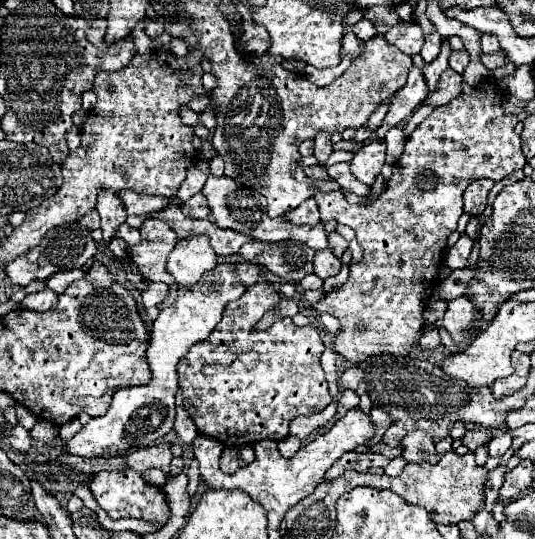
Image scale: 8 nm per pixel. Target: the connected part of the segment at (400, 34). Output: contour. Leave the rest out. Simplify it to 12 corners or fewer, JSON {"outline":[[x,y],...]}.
{"outline":[[397,23],[385,39],[407,55],[417,55],[425,33],[415,23]]}

